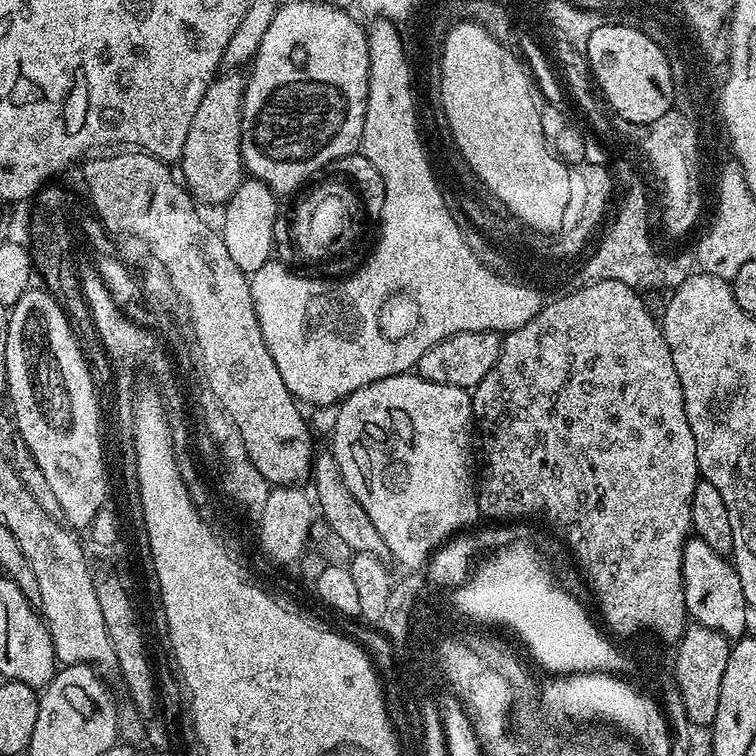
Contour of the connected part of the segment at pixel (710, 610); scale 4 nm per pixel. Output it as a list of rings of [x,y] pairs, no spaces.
[[[693,535],[685,540],[682,550],[682,582],[686,610],[695,623],[710,630],[716,630],[732,642],[740,639],[749,631],[748,615],[750,609],[742,594],[742,582],[736,573],[736,566],[728,556],[718,554],[714,546],[702,542],[702,538]]]

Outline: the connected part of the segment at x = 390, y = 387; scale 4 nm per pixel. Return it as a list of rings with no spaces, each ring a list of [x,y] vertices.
[[[416,375],[387,376],[351,393],[339,405],[340,413],[336,416],[336,429],[332,432],[332,445],[330,445],[330,451],[342,470],[342,478],[346,478],[346,486],[350,486],[350,494],[354,494],[358,502],[362,502],[362,510],[370,514],[370,522],[374,522],[374,530],[378,530],[378,534],[382,534],[382,542],[386,542],[389,557],[393,561],[396,559],[399,567],[404,570],[410,564],[413,564],[416,570],[423,569],[439,546],[447,543],[457,534],[471,529],[473,527],[471,524],[481,519],[480,507],[476,501],[478,480],[474,472],[472,476],[474,455],[470,452],[470,440],[474,436],[474,417],[469,389],[450,386],[443,382],[435,384],[432,380],[423,380],[422,377]]]

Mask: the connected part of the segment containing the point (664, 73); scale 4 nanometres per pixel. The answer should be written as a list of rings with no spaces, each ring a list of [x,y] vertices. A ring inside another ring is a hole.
[[[600,28],[596,36],[592,36],[592,65],[594,74],[600,76],[603,92],[608,92],[608,97],[624,116],[632,116],[632,120],[652,120],[652,116],[660,116],[673,111],[674,99],[666,93],[666,81],[670,77],[670,64],[666,56],[660,56],[653,44],[648,44],[645,36],[636,36],[628,28]]]

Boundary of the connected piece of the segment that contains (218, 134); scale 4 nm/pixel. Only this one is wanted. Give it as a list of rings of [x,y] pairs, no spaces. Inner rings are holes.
[[[230,70],[217,75],[213,80],[202,98],[202,106],[198,106],[198,114],[194,114],[194,122],[190,122],[190,134],[186,136],[186,146],[178,161],[187,191],[201,205],[219,205],[228,201],[239,190],[240,181],[246,176],[244,158],[240,153],[240,127],[244,117],[246,80],[240,75],[239,71]]]

